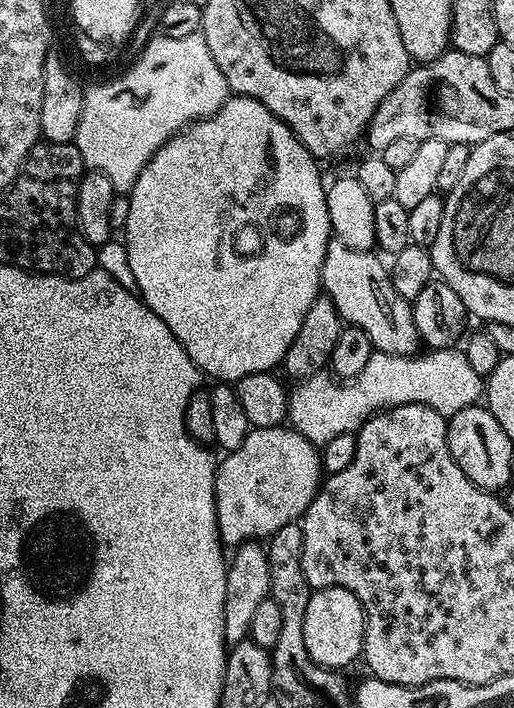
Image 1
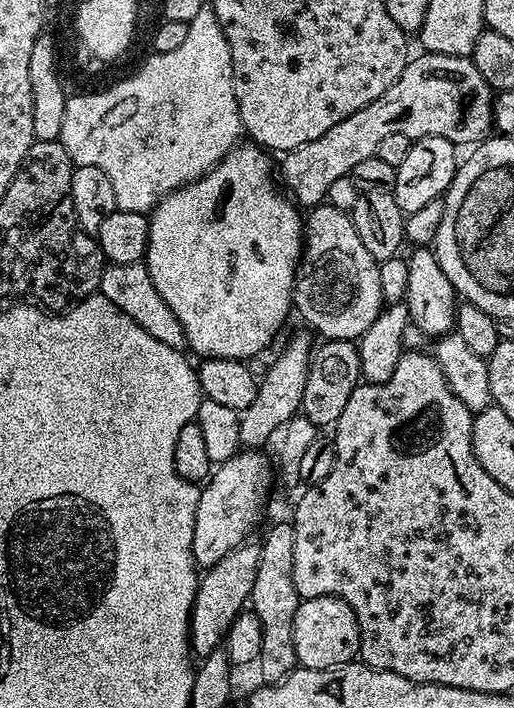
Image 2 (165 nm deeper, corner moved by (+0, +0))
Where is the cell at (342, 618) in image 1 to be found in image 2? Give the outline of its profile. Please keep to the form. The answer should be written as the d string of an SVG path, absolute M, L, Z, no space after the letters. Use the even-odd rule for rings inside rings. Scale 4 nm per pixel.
M311 596L309 600L301 600L294 614L294 650L297 665L310 670L341 668L343 664L353 663L360 650L360 631L354 610L336 596Z

